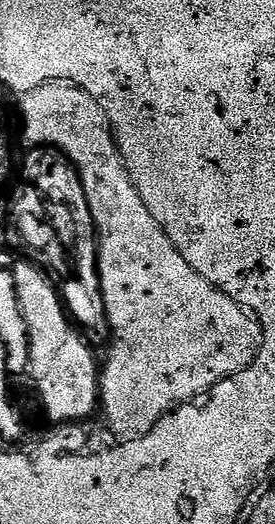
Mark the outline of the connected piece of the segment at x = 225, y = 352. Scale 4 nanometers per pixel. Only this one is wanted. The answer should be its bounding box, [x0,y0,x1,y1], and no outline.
[25,84,259,437]

